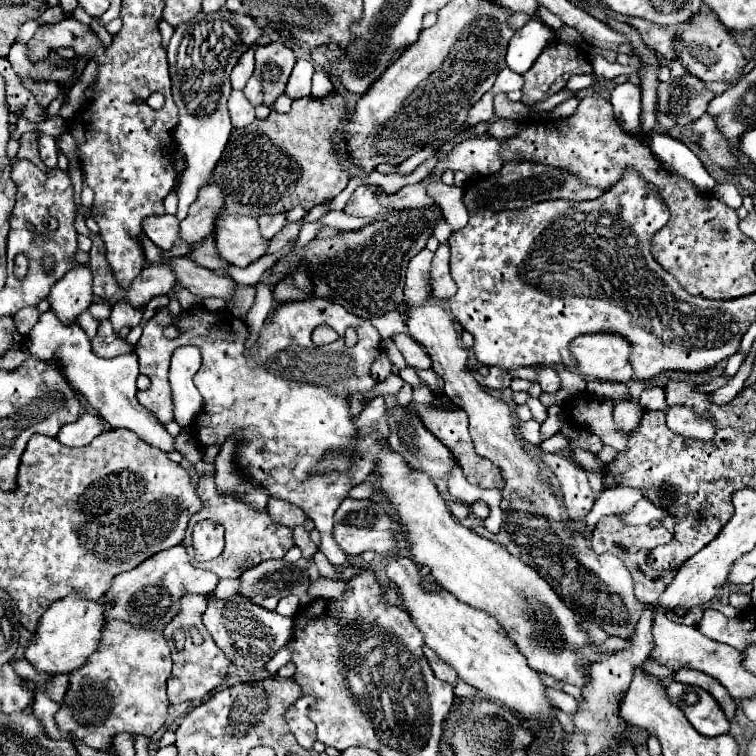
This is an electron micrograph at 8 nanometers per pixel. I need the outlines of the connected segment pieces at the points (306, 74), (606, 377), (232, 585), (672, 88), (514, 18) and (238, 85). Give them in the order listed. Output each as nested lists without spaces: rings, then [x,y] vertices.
[[[299,58],[293,72],[291,72],[291,76],[289,76],[285,94],[291,100],[299,100],[303,96],[309,96],[311,94],[311,76],[313,76],[313,72],[315,72],[315,66],[309,60]]]
[[[579,336],[569,344],[569,352],[577,362],[577,370],[583,376],[603,382],[629,382],[633,370],[629,368],[629,344],[621,336]]]
[[[219,580],[217,588],[213,590],[213,596],[219,600],[225,600],[229,596],[235,596],[239,588],[239,580]]]
[[[689,72],[681,78],[671,78],[669,82],[657,86],[659,110],[671,114],[681,126],[701,118],[713,98],[715,92],[705,88],[705,84]]]
[[[515,12],[515,14],[511,14],[511,18],[509,18],[509,28],[513,28],[513,30],[519,30],[519,28],[523,28],[529,20],[533,20],[535,16],[529,16],[529,14],[525,14],[525,12]]]
[[[251,48],[251,50],[247,50],[247,52],[239,58],[237,66],[235,66],[233,72],[231,72],[231,86],[233,86],[233,90],[243,90],[243,88],[245,88],[247,80],[249,80],[251,74],[253,74],[253,66],[255,66],[255,62],[253,62],[253,48]]]

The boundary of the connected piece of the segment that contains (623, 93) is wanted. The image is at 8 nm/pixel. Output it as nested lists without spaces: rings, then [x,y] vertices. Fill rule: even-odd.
[[[617,84],[611,92],[611,104],[613,104],[613,112],[617,116],[617,122],[621,124],[621,128],[627,134],[641,134],[641,90],[631,84]]]

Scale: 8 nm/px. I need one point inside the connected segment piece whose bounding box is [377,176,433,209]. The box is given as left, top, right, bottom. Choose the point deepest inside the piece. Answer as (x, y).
(410, 196)

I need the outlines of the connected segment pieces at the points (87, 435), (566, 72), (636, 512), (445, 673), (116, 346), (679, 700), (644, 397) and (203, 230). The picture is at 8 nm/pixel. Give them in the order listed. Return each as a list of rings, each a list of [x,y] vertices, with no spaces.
[[[83,414],[83,416],[79,416],[77,422],[65,424],[61,428],[61,432],[57,434],[57,440],[65,446],[79,448],[79,446],[87,446],[101,432],[103,432],[103,428],[101,428],[99,416],[97,414]]]
[[[555,40],[555,42],[545,46],[545,50],[535,60],[535,64],[523,74],[525,84],[523,84],[523,90],[521,90],[523,92],[521,102],[525,106],[533,106],[537,102],[543,102],[549,96],[553,96],[555,92],[563,90],[571,76],[575,76],[575,74],[591,74],[591,72],[593,72],[591,62],[589,62],[587,54],[579,46],[571,46],[571,44],[565,44],[561,40]]]
[[[641,500],[641,504],[635,504],[627,514],[619,514],[619,518],[629,524],[629,526],[639,526],[639,524],[647,524],[651,520],[661,520],[667,518],[667,512],[659,512],[655,508],[655,504],[651,504],[649,500]]]
[[[423,648],[423,654],[425,654],[425,658],[427,658],[427,662],[429,662],[429,666],[431,666],[431,670],[435,672],[435,676],[439,678],[439,680],[443,680],[443,682],[449,682],[449,684],[455,684],[459,678],[457,678],[457,674],[453,672],[453,668],[449,668],[431,648]]]
[[[103,320],[99,324],[97,336],[91,340],[91,350],[99,358],[115,358],[119,354],[125,354],[127,350],[133,350],[133,346],[129,346],[123,338],[113,336],[111,322],[109,320]]]
[[[669,682],[667,696],[683,710],[683,714],[699,734],[717,736],[729,732],[729,720],[719,710],[719,704],[709,696],[709,692],[689,684]]]
[[[657,386],[647,387],[642,392],[639,403],[643,410],[664,410],[667,407],[665,392]]]
[[[207,184],[199,190],[197,200],[193,202],[193,206],[189,208],[189,214],[185,220],[181,220],[181,230],[179,236],[189,242],[189,244],[197,244],[203,242],[205,238],[209,238],[213,234],[213,224],[215,224],[215,216],[217,212],[221,212],[223,206],[223,192],[221,188],[217,188],[215,184]]]

